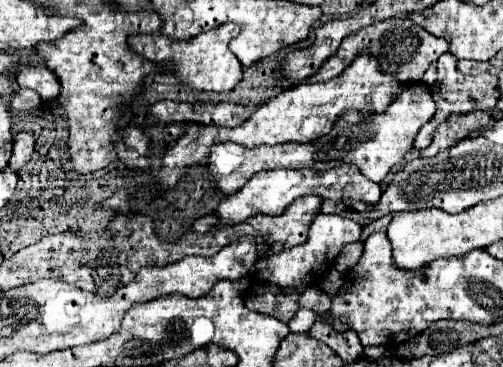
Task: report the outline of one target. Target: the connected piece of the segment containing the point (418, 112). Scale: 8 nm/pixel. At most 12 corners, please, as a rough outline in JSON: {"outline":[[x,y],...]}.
{"outline":[[424,83],[374,115],[344,111],[314,143],[218,143],[210,171],[232,195],[264,169],[354,163],[380,183],[434,115]]}

